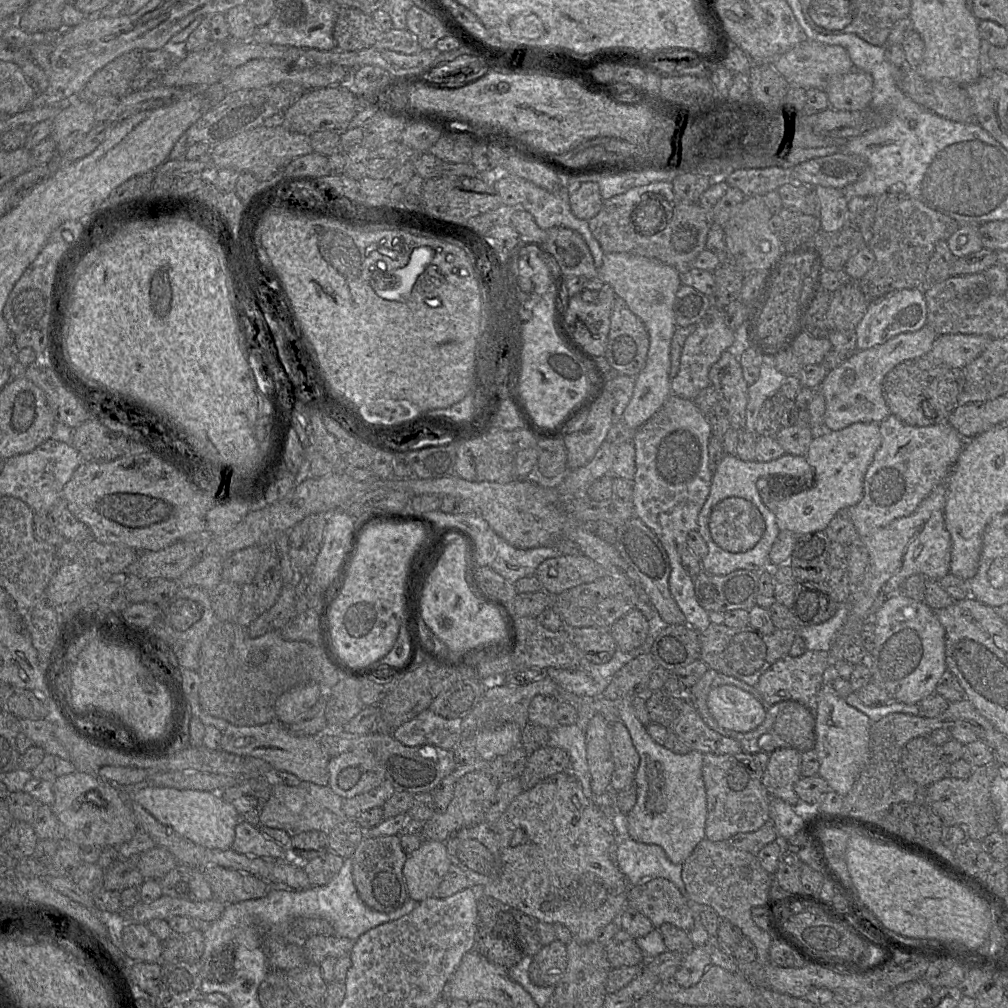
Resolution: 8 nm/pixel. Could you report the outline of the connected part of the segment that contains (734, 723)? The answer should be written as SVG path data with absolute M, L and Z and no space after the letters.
M732 685L713 687L708 694L707 706L719 726L740 733L755 730L767 714L752 694Z

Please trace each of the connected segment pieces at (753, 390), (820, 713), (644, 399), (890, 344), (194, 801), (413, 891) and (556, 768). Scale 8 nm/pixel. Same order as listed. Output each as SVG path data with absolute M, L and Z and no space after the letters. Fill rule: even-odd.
M765 361L758 379L748 386L745 430L755 433L756 419L765 400L779 391L785 375L779 372L772 362Z
M826 683L815 699L814 715L815 751L820 760L818 775L828 783L830 790L845 797L868 763L872 723L865 714L849 706Z
M605 253L603 264L597 271L597 279L610 285L617 297L622 298L629 309L644 323L649 333L649 350L644 368L636 376L636 383L632 397L626 406L622 419L631 429L638 429L652 417L672 394L670 373L671 340L676 330L673 305L676 293L682 286L680 274L671 266L658 260L633 255L630 253Z
M928 325L916 332L908 332L897 335L882 345L877 345L866 350L855 351L848 355L847 359L836 369L828 371L826 377L818 389L825 398L825 414L823 429L837 431L854 423L880 423L890 415L890 411L883 393L883 379L898 364L905 361L926 356L932 348L938 335Z
M152 785L122 790L160 823L171 827L195 844L209 849L231 849L235 838L235 827L241 819L235 807L225 801L219 793Z
M423 839L416 850L407 854L403 866L410 898L422 901L432 897L451 864L445 842Z
M547 745L530 753L520 776L523 790L534 787L551 775L570 772L570 766L571 760L568 753L559 747Z

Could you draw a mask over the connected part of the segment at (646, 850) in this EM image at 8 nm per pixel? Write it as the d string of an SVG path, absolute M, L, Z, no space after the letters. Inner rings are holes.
M627 836L617 847L616 863L631 886L664 878L674 883L687 897L681 877L683 864L673 864L658 845L637 842Z

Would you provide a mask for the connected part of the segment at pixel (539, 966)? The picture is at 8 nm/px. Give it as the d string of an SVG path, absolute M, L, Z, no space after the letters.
M557 939L533 956L530 978L537 986L555 987L565 974L567 963L567 946Z

